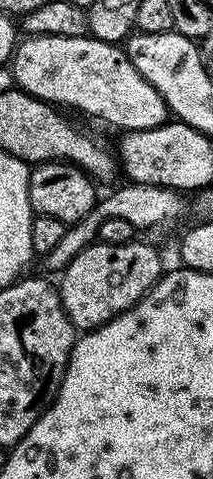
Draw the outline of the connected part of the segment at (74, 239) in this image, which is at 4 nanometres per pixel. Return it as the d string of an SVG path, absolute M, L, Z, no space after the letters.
M129 182L118 190L113 190L109 195L102 197L93 205L93 210L83 220L72 223L64 232L63 240L59 240L56 248L51 248L49 254L44 255L43 262L46 262L54 272L64 270L83 248L92 246L97 241L97 233L103 225L103 220L131 220L131 224L138 232L153 230L156 226L169 226L185 214L186 195L179 190L163 188L162 186L152 186L151 184L139 184Z

